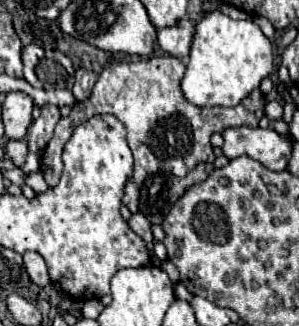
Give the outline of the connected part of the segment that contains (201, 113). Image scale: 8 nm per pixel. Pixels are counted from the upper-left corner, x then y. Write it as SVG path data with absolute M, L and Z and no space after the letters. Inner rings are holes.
M152 57L138 63L110 63L100 73L92 95L86 101L74 103L70 115L62 117L56 125L56 133L50 139L48 147L42 153L42 175L48 187L54 187L62 175L62 149L64 143L70 139L72 129L82 121L90 119L92 115L112 113L116 115L126 131L128 131L128 145L134 153L134 177L126 185L126 193L122 203L132 211L138 213L138 183L144 181L148 173L166 171L176 177L184 177L190 169L198 163L212 163L214 153L210 145L212 133L222 133L228 127L258 127L258 121L264 115L266 99L256 89L252 91L240 105L236 107L196 107L182 95L180 81L184 77L186 65L178 57Z

